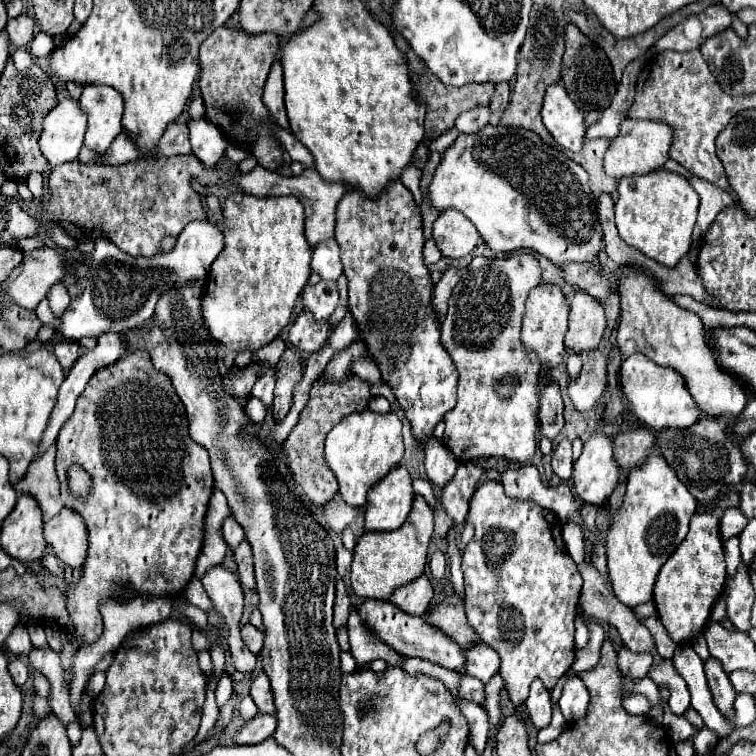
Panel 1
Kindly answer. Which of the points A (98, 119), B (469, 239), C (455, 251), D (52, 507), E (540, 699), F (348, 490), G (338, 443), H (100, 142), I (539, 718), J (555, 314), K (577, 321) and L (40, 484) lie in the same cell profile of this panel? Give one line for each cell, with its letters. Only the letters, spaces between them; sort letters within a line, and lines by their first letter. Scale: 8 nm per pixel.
A H
B C
D L
E I
F G
J
K

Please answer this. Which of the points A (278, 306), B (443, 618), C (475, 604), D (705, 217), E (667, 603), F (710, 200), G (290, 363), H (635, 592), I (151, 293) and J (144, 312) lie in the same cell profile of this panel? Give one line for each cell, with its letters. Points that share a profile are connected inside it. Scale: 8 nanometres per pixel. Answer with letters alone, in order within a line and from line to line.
A
B
C
D F
E
G
H
I J

